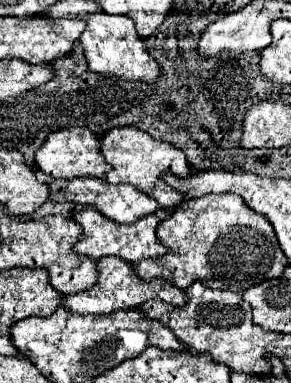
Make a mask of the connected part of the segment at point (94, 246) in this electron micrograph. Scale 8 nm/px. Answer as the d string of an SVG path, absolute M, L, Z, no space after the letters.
M84 207L80 213L74 215L74 221L84 227L84 233L82 233L80 241L74 245L74 251L78 255L86 255L90 259L116 255L116 257L124 259L126 263L136 265L138 261L142 261L146 257L154 259L154 257L162 257L166 253L166 247L156 237L156 227L160 223L160 219L156 215L148 215L144 219L138 219L132 225L120 225L120 223L112 223L110 219L106 219L94 207Z

